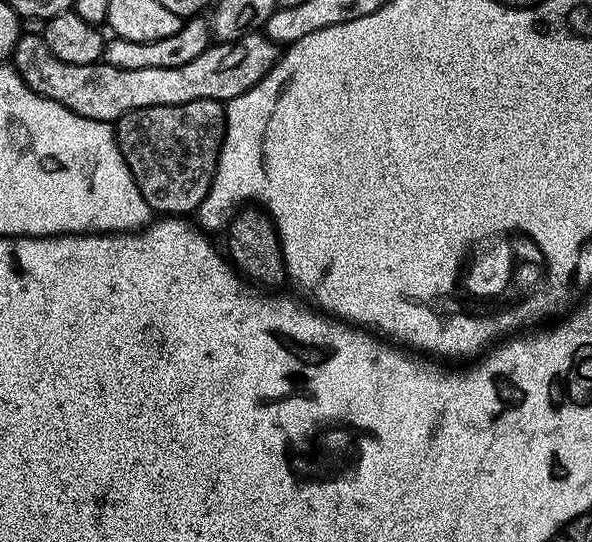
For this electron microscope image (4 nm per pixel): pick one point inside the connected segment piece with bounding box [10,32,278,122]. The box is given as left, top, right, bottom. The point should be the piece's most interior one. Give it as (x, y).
(102, 91)

